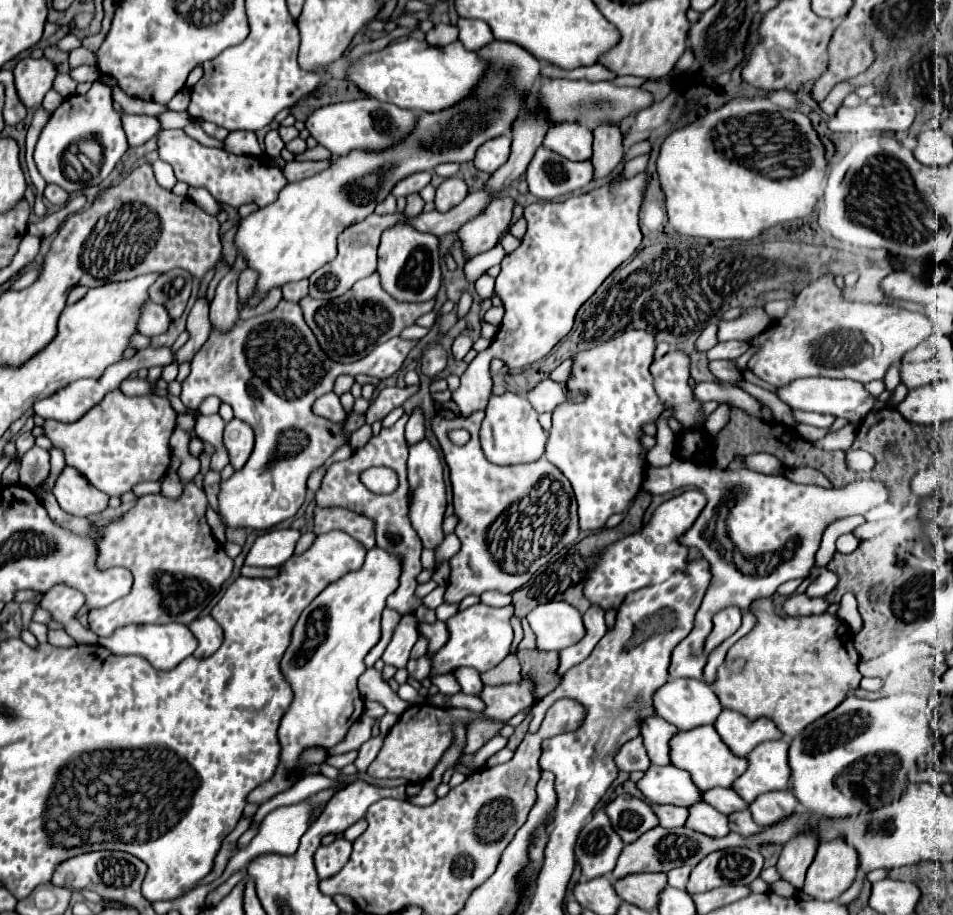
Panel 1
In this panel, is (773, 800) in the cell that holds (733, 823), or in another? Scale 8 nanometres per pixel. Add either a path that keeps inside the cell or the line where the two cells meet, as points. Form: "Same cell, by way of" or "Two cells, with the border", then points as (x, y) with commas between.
Two cells, with the border (747, 809), (751, 813), (752, 819), (758, 825), (760, 825), (762, 829)

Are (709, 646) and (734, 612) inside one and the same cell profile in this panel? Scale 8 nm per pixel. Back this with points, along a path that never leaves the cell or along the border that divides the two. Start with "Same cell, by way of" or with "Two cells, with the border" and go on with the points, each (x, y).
Same cell, by way of (732, 628)

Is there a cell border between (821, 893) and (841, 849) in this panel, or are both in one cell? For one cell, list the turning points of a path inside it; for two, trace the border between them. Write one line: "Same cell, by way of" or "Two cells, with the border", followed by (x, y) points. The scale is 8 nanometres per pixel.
Same cell, by way of (826, 894)

